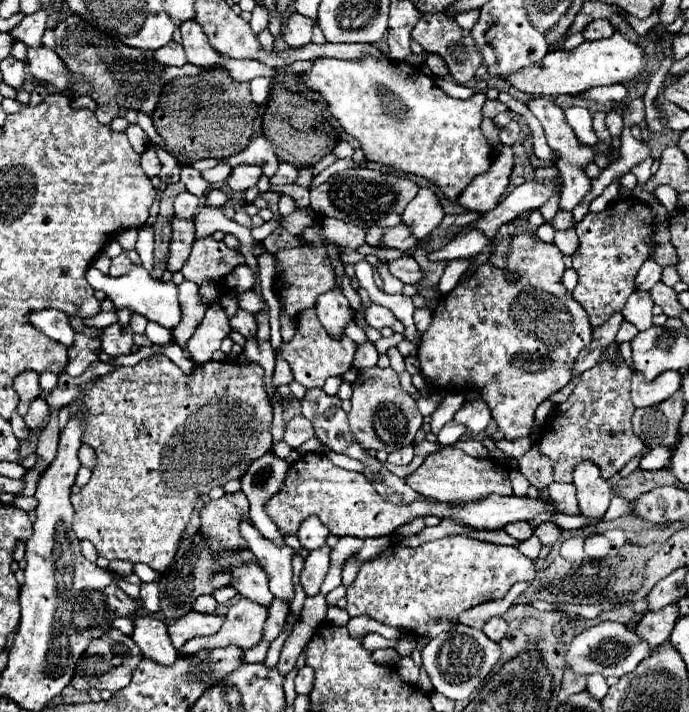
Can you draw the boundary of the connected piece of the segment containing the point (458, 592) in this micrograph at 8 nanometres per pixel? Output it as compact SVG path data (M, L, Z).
M461 535L423 543L415 549L397 543L359 567L355 581L347 587L347 611L351 617L369 615L379 623L403 627L413 635L435 637L445 629L453 629L457 625L459 613L479 603L501 599L517 581L533 581L535 573L535 563L525 557L517 547L503 547Z

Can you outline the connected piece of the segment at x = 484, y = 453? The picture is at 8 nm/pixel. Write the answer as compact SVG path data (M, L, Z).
M467 439L467 441L457 441L455 447L463 449L467 455L471 457L479 457L479 459L487 459L489 457L489 451L483 447L483 443L475 441L475 439Z

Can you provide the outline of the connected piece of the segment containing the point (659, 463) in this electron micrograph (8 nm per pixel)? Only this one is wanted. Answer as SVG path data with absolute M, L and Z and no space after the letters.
M664 446L656 447L646 453L645 457L641 459L641 465L639 467L643 470L662 469L669 465L671 456L671 449Z

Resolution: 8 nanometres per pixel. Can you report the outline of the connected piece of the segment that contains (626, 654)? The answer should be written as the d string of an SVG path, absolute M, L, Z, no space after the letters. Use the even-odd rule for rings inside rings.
M599 623L591 629L585 629L581 635L577 635L571 641L571 647L567 651L567 665L571 665L575 669L575 673L583 673L583 675L593 675L599 673L603 677L623 677L625 673L631 673L639 661L643 661L647 655L651 655L655 649L647 647L645 641L639 641L637 633L633 629L629 629L627 625L621 623Z

